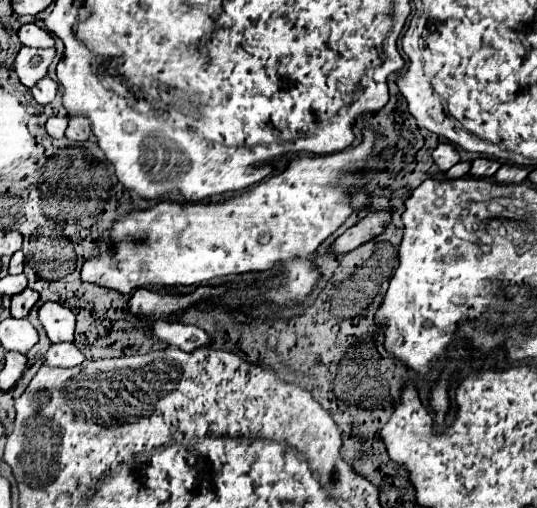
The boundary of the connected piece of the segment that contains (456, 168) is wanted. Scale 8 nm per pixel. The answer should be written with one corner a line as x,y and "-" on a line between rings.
459,161
445,175
447,175
447,179
459,179
463,175
469,175
469,163
467,161

